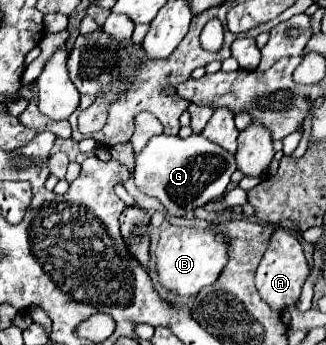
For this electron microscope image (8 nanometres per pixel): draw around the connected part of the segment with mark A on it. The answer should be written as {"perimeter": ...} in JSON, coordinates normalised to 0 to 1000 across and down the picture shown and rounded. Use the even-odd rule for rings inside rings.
{"perimeter":[[[847,664],[834,675],[822,722],[785,780],[785,838],[804,855],[804,867],[834,896],[853,896],[853,901],[902,887],[923,858],[945,797],[951,797],[951,774],[933,745],[933,722],[926,722],[920,699],[896,675],[883,675],[871,664]]]}

